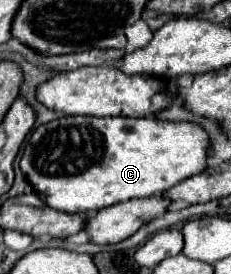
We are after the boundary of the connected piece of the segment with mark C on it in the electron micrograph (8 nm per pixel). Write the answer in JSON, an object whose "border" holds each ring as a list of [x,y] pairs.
{"border":[[[65,115],[29,133],[21,171],[53,209],[89,213],[135,197],[163,195],[179,181],[203,173],[209,149],[207,131],[191,121]]]}

